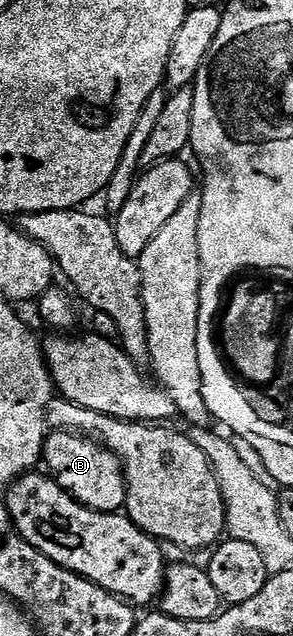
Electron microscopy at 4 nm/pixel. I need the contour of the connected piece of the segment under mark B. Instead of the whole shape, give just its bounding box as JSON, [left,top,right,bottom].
[42,431,127,512]

